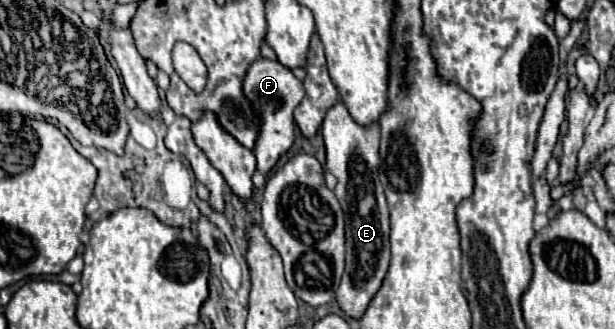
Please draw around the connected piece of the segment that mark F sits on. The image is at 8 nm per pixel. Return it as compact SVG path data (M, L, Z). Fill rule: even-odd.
M260 58L250 66L250 70L246 74L244 94L262 118L260 136L256 140L254 156L258 160L258 172L268 174L276 166L278 158L282 154L286 154L290 150L290 146L294 144L294 118L292 118L292 112L300 104L300 100L304 98L304 88L302 88L302 82L292 74L290 68L284 68L280 62Z

